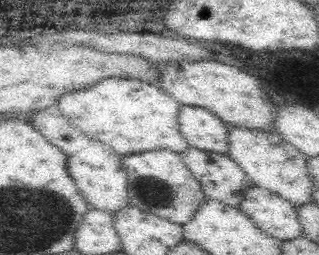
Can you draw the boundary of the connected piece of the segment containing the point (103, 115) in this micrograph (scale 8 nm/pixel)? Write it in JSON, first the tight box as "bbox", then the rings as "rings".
{"bbox":[58,79,189,155],"rings":[[[102,79],[88,89],[62,95],[58,107],[70,125],[102,143],[108,143],[118,155],[166,148],[180,154],[189,148],[176,127],[178,103],[158,87],[138,79]]]}

